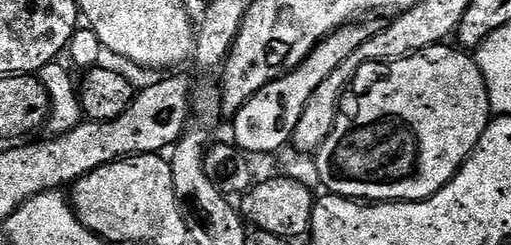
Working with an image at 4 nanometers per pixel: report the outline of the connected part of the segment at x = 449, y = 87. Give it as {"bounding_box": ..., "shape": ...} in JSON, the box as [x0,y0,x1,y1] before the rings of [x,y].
{"bounding_box":[315,45,491,203],"shape":[[[438,45],[428,47],[422,51],[417,51],[414,55],[408,55],[402,59],[394,59],[388,64],[385,75],[381,75],[361,96],[357,99],[357,104],[353,107],[353,112],[342,110],[337,116],[335,125],[331,129],[329,136],[325,138],[320,149],[315,152],[315,162],[318,169],[320,186],[328,194],[341,195],[344,199],[355,199],[358,201],[404,201],[407,203],[417,203],[420,199],[429,199],[439,189],[443,189],[453,180],[458,169],[469,158],[469,154],[477,147],[479,137],[487,129],[491,118],[489,110],[489,98],[487,97],[487,85],[483,81],[483,73],[479,69],[476,58],[456,46]]]}

